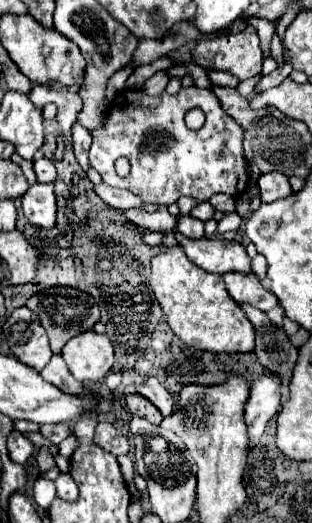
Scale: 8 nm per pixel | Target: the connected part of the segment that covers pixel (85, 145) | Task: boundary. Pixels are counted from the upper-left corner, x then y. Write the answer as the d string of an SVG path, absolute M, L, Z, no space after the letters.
M76 124L72 128L72 146L74 146L74 154L76 154L76 160L80 162L82 170L88 172L90 170L90 162L88 162L88 150L90 150L90 144L92 144L92 136L88 130L84 130L84 126Z

